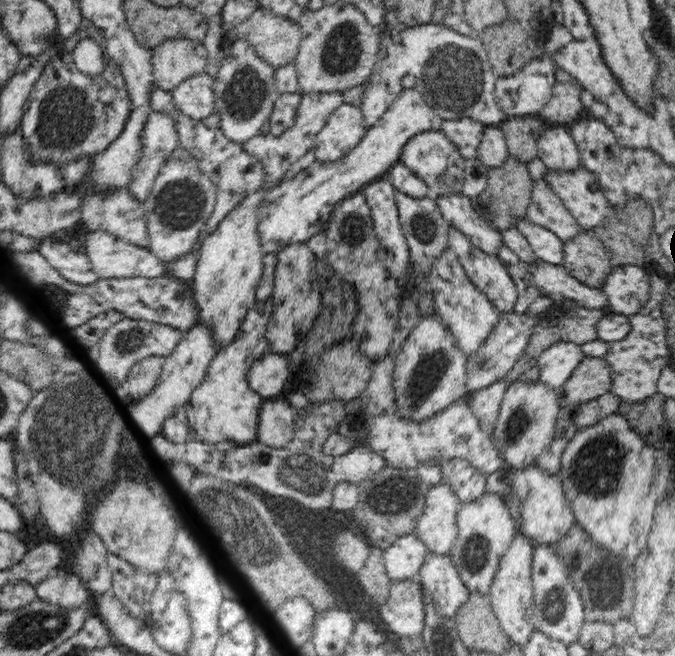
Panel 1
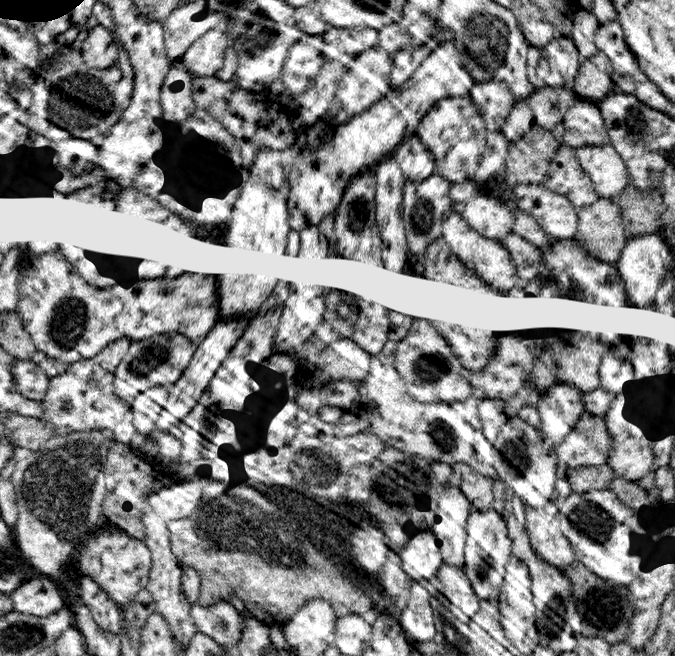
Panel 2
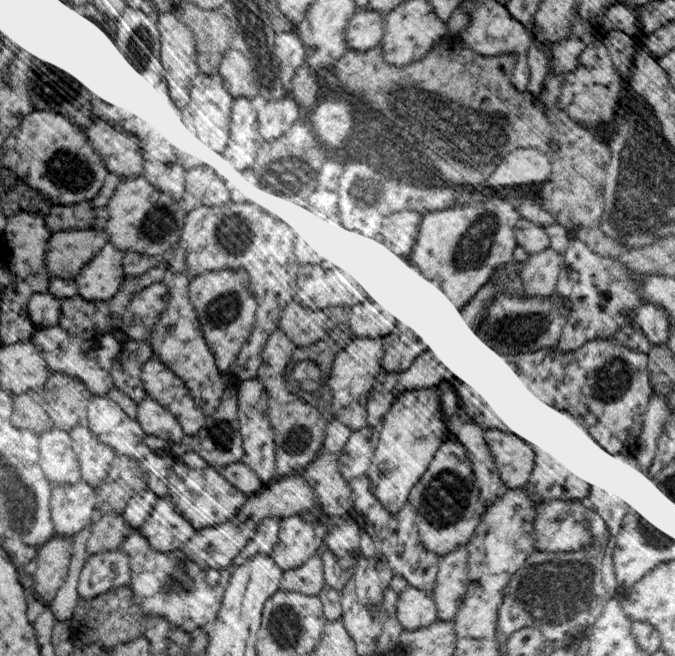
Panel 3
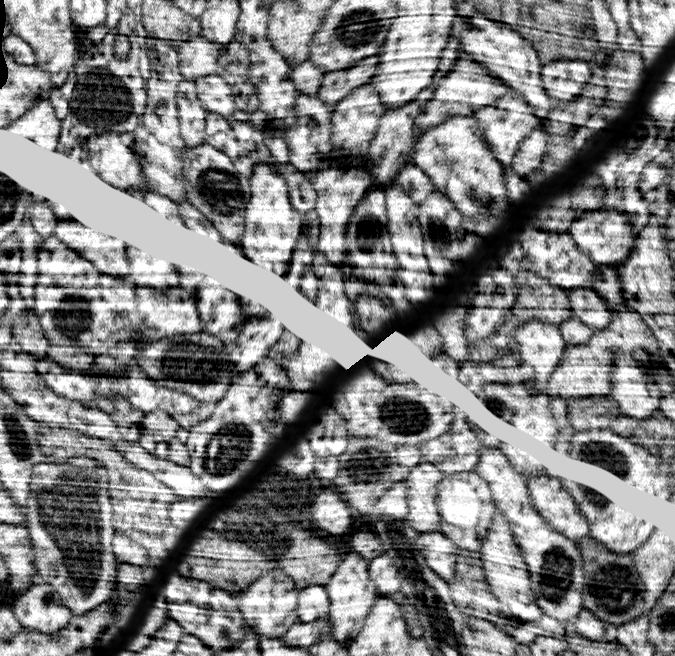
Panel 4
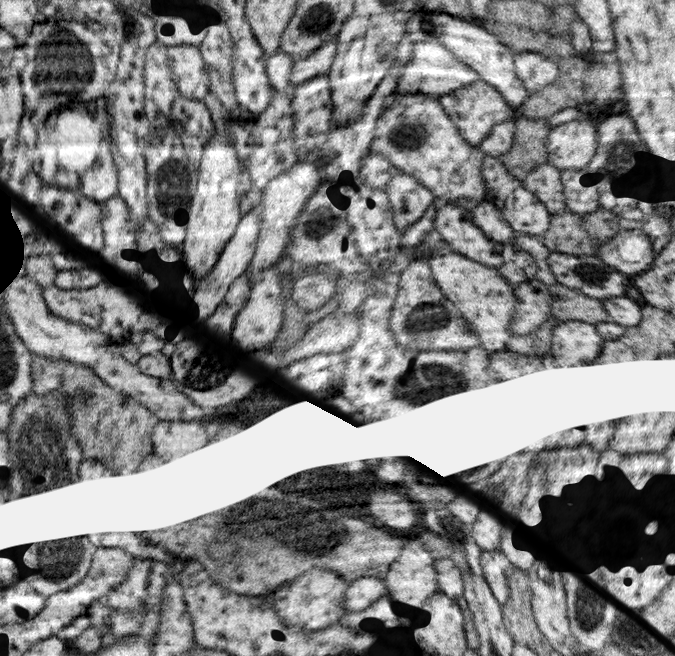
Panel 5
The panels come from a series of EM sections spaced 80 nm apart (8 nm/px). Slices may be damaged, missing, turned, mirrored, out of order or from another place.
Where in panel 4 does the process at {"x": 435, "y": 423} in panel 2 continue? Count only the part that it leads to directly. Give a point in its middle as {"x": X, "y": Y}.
{"x": 403, "y": 414}

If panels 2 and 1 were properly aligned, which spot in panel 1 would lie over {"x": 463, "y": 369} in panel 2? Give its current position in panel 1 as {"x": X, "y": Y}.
{"x": 463, "y": 360}

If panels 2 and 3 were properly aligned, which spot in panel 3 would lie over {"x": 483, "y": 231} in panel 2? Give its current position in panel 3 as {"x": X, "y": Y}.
{"x": 165, "y": 413}

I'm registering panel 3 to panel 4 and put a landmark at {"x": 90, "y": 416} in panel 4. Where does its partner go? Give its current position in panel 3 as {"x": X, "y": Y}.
{"x": 622, "y": 281}

